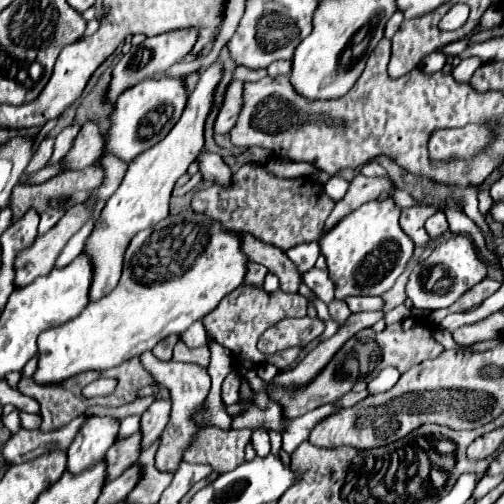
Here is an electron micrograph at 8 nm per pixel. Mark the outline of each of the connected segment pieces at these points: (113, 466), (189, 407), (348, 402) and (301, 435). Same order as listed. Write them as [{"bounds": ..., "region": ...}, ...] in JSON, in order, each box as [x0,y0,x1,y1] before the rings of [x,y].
[{"bounds":[104,433,142,481],"region":[[[134,433],[126,439],[118,439],[106,453],[104,461],[108,465],[108,481],[120,477],[130,465],[134,465],[140,457],[140,451],[142,451],[142,445],[140,445],[140,439],[142,439],[142,433]]]},{"bounds":[140,351,208,473],"region":[[[150,351],[144,353],[140,357],[144,369],[170,391],[172,397],[172,415],[170,415],[170,423],[166,425],[166,431],[162,433],[162,441],[156,453],[156,469],[164,471],[164,473],[176,473],[178,465],[182,463],[182,455],[184,451],[192,445],[192,441],[196,439],[196,433],[202,429],[202,425],[196,423],[194,415],[198,409],[202,409],[206,395],[208,395],[208,373],[206,369],[202,369],[200,365],[194,363],[178,363],[178,361],[158,361]]]},{"bounds":[336,391,368,407],"region":[[[350,391],[350,393],[344,395],[344,399],[340,399],[340,401],[336,401],[336,403],[342,405],[342,407],[354,407],[356,403],[360,403],[360,401],[366,399],[366,397],[368,397],[368,391],[360,391],[360,393]]]},{"bounds":[282,403,338,453],"region":[[[332,403],[332,405],[326,405],[326,407],[318,407],[318,409],[302,415],[302,417],[286,423],[284,429],[282,429],[282,449],[286,453],[292,453],[302,441],[308,439],[308,435],[314,429],[316,423],[320,423],[322,419],[330,417],[336,411],[338,411],[338,407]]]}]

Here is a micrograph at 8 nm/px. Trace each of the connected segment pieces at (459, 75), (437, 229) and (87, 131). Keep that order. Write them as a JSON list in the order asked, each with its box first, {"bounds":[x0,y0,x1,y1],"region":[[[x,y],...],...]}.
[{"bounds":[452,59,482,83],"region":[[[466,59],[466,61],[462,61],[458,67],[454,67],[452,77],[456,79],[456,83],[468,83],[470,77],[472,77],[472,73],[474,73],[480,65],[482,65],[480,59]]]},{"bounds":[426,211,448,237],"region":[[[438,211],[436,215],[432,215],[432,217],[426,221],[426,231],[428,231],[430,237],[442,235],[446,229],[448,229],[448,221],[446,221],[446,217],[444,217],[442,211]]]},{"bounds":[64,121,106,169],"region":[[[88,121],[82,125],[74,147],[64,157],[64,163],[68,169],[86,169],[102,159],[106,147],[106,139],[100,131],[100,127],[94,121]]]}]

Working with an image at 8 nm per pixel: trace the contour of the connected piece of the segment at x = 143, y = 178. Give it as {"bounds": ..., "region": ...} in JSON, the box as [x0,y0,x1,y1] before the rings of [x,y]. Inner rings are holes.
{"bounds":[86,63,224,301],"region":[[[214,63],[206,71],[200,73],[200,79],[188,97],[188,105],[180,117],[180,121],[174,125],[174,129],[160,141],[156,143],[154,149],[144,151],[138,155],[134,161],[130,161],[128,171],[116,189],[116,193],[108,199],[104,211],[100,213],[100,219],[86,243],[86,253],[90,255],[94,263],[94,283],[90,287],[90,301],[98,301],[106,297],[120,281],[122,273],[122,255],[130,243],[130,239],[146,229],[152,227],[154,223],[162,221],[168,215],[168,201],[170,193],[178,181],[190,167],[190,163],[200,155],[204,147],[204,125],[206,117],[212,111],[214,105],[214,91],[222,79],[224,65]]]}

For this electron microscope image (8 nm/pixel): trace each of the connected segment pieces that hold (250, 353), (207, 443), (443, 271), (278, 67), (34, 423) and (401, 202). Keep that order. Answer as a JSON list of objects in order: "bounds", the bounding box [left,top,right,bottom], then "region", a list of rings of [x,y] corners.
[{"bounds":[204,285,308,371],"region":[[[244,285],[240,287],[238,291],[230,293],[226,299],[222,299],[222,303],[206,317],[204,321],[204,327],[206,331],[212,335],[214,341],[218,341],[222,347],[230,349],[234,359],[236,361],[254,361],[254,363],[264,363],[264,361],[270,361],[280,371],[288,368],[298,357],[298,353],[302,349],[288,349],[284,353],[278,353],[278,355],[270,355],[270,359],[266,359],[266,355],[262,355],[258,349],[256,349],[256,343],[260,339],[260,335],[272,327],[274,323],[282,321],[282,319],[288,319],[288,317],[304,317],[306,315],[306,309],[308,309],[308,301],[300,295],[300,293],[284,293],[284,291],[274,291],[274,293],[266,293],[264,289],[260,287],[250,287],[250,285]]]},{"bounds":[186,427,250,473],"region":[[[210,427],[198,435],[198,443],[186,451],[186,463],[210,465],[216,473],[226,473],[244,463],[244,447],[250,443],[250,429],[222,431]]]},{"bounds":[406,235,488,311],"region":[[[458,235],[442,243],[442,247],[438,247],[430,255],[430,259],[426,259],[426,263],[414,267],[410,281],[406,285],[406,293],[412,299],[414,307],[426,311],[438,311],[456,303],[466,291],[470,291],[476,283],[486,279],[486,275],[488,275],[488,267],[478,259],[478,253],[474,251],[470,237]]]},{"bounds":[268,61,292,77],"region":[[[274,61],[268,67],[268,75],[270,77],[278,77],[278,75],[288,75],[292,69],[292,61]]]},{"bounds":[20,413,42,429],"region":[[[20,413],[20,427],[22,429],[38,429],[42,423],[40,415],[30,415],[30,413]]]},{"bounds":[392,189,418,208],"region":[[[395,189],[392,197],[395,203],[401,208],[408,208],[418,204],[411,194],[405,192],[404,190]]]}]

